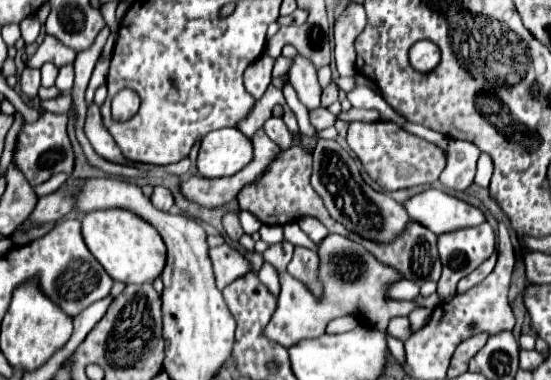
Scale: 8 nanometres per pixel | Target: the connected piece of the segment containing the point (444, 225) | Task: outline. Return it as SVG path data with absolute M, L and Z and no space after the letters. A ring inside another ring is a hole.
M428 189L408 199L404 207L410 219L422 223L436 235L474 227L478 223L486 223L486 217L478 207L464 203L438 189Z

